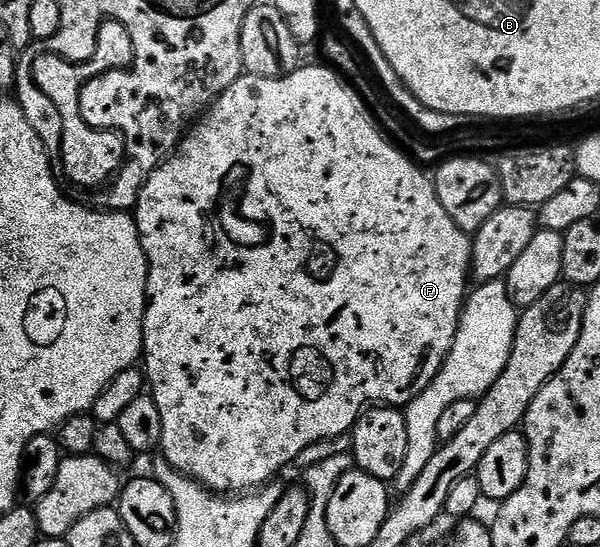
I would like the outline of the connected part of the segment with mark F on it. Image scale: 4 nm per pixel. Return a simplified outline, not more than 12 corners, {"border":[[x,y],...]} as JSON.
{"border":[[327,65],[151,174],[161,455],[247,493],[437,377],[471,240]]}

